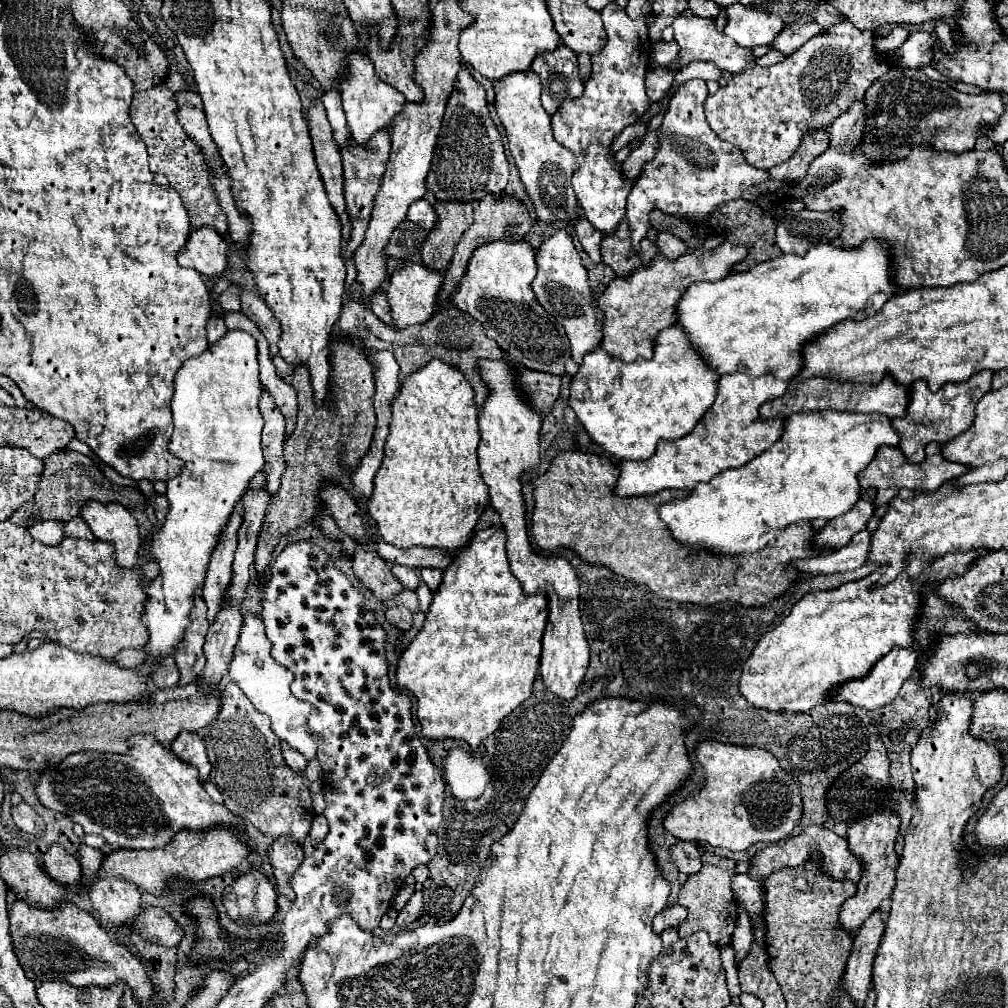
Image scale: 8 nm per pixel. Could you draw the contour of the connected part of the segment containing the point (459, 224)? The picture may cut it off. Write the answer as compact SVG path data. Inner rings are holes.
M437 202L435 204L439 222L429 232L421 256L423 264L431 270L443 272L447 270L455 246L463 232L473 224L473 206L471 204L459 204L459 202Z

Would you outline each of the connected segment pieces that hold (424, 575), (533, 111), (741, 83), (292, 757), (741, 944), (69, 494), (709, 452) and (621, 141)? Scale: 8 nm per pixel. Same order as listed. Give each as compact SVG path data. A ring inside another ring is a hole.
M423 568L421 570L421 580L429 586L431 592L437 592L437 588L441 584L441 576L443 576L443 572L437 568Z
M515 72L495 84L495 108L507 132L507 144L515 158L523 188L533 200L535 214L541 222L565 222L573 226L583 214L571 188L571 176L577 170L577 158L561 146L551 132L551 118L541 106L541 82L535 72Z
M841 22L829 28L827 34L807 40L799 50L785 56L773 66L749 66L745 72L731 76L725 88L719 88L715 94L707 96L707 122L719 138L733 142L751 166L769 170L771 166L785 162L797 150L807 130L827 128L851 106L853 100L859 100L865 94L865 88L869 88L869 84L877 80L877 76L883 76L887 70L889 62L885 54L873 52L873 34L861 32L851 22Z
M281 742L281 748L283 748L283 758L285 758L285 762L289 764L289 768L297 770L299 774L303 774L303 772L305 772L305 766L307 766L305 756L301 756L301 752L289 748L285 742Z
M739 908L739 920L737 920L737 928L735 928L731 944L735 948L735 966L739 966L741 960L747 956L747 952L751 952L751 944L753 944L751 922L743 908Z
M61 450L61 452L53 452L43 462L45 462L45 470L43 470L39 488L35 492L35 504L39 508L41 520L69 522L69 520L79 516L83 504L87 504L89 500L97 500L97 502L103 502L103 504L121 502L127 508L145 500L139 490L123 488L123 486L117 486L117 484L109 482L103 476L103 472L95 466L95 462L85 454Z
M729 374L723 376L719 382L719 392L715 404L707 410L709 426L705 418L679 440L661 440L657 444L657 452L653 458L647 460L623 460L619 464L621 476L617 482L617 496L645 496L657 494L665 488L669 490L685 490L695 488L699 482L709 482L723 470L739 468L765 452L775 440L781 438L785 428L785 418L771 418L763 420L759 416L759 406L769 402L777 396L783 396L787 390L787 382L777 380L773 376L743 376L743 374Z
M637 122L637 124L631 124L631 126L627 126L617 138L615 138L615 142L613 142L613 146L611 146L611 150L613 152L619 152L623 146L627 146L627 144L631 144L633 140L639 140L639 138L643 138L645 136L645 132L647 132L647 124L643 124L643 122Z

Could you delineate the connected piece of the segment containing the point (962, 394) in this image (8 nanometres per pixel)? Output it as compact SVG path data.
M979 372L977 376L971 376L967 382L951 382L943 384L939 392L931 392L925 380L917 380L909 386L909 408L903 418L899 418L899 424L893 422L895 430L901 436L901 452L905 454L907 462L917 464L925 460L925 446L929 442L951 442L955 436L963 434L975 418L975 406L977 402L991 390L991 380L995 372Z

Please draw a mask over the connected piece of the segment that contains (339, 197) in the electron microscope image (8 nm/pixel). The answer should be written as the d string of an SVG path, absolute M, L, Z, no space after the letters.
M317 100L311 106L311 110L307 112L307 122L309 122L311 140L313 140L317 168L319 168L321 180L325 184L329 202L335 208L335 212L343 224L343 240L347 242L351 228L349 228L349 214L345 212L345 198L343 198L341 154L339 154L339 146L333 140L333 130L329 126L329 120L327 120L321 100Z

